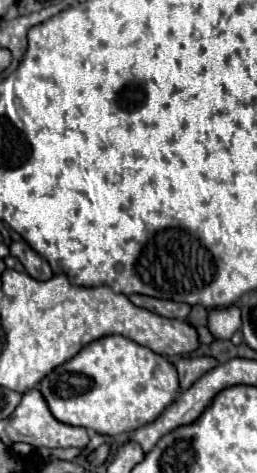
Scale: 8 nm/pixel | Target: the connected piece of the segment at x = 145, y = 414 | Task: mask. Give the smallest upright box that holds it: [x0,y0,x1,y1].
[38,336,180,436]

